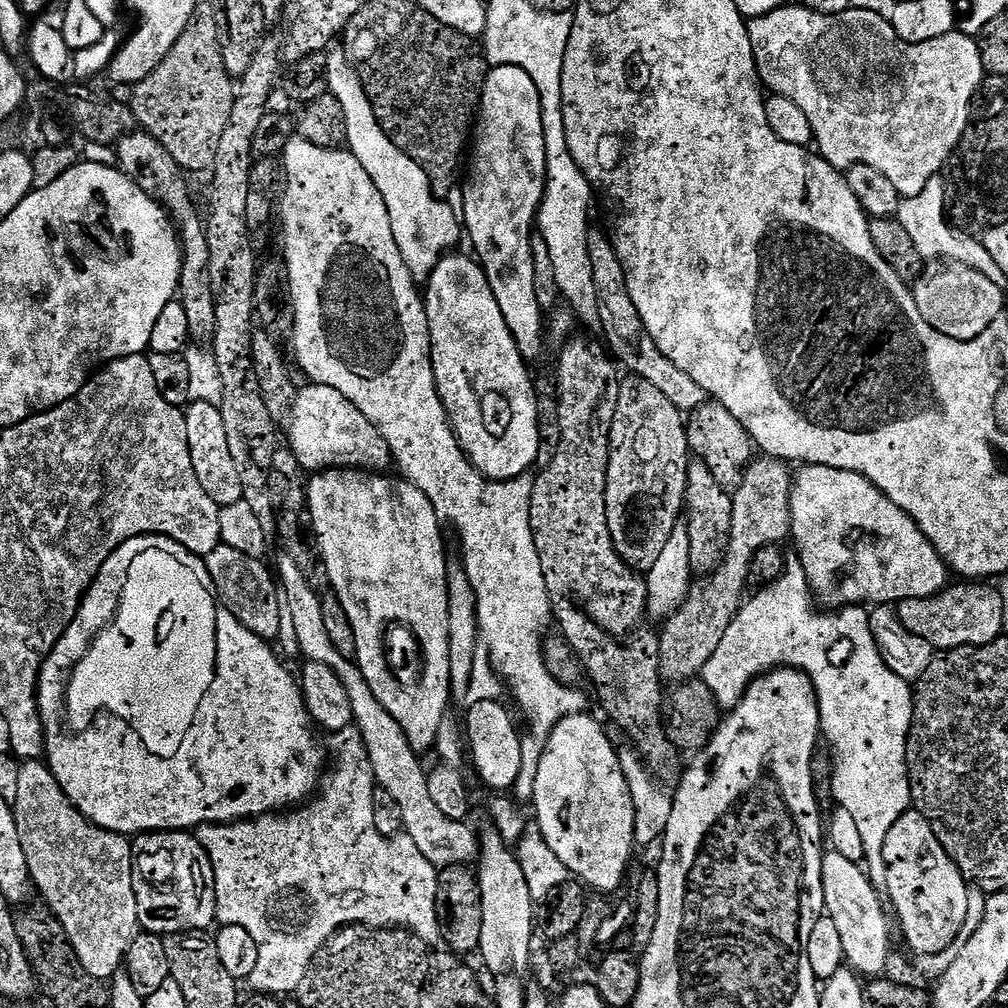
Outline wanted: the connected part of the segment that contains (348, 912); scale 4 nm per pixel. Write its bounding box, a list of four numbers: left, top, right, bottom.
[194,742,440,994]

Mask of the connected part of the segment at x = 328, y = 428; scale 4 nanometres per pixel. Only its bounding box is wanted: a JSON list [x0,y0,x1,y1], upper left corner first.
[287,383,394,474]

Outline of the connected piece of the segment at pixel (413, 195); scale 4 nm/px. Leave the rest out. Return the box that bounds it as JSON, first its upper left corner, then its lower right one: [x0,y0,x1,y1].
[328,51,462,282]

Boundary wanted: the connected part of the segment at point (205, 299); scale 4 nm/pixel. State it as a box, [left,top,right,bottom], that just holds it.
[114,130,216,337]

